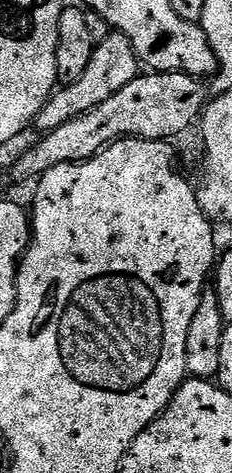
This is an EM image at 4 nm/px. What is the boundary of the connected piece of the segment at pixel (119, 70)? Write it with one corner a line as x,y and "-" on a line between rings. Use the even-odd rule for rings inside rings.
111,32
107,40
97,44
91,56
91,64
87,64
87,72
83,72
83,76
75,80
75,84
61,86
46,102
44,108
37,114
36,129
39,128
38,131
41,132
54,130
59,128
59,124
67,124
81,114
91,112
91,108
103,104
103,100
111,100
111,96
119,92
119,88
127,88
131,80
139,77
137,66
139,67
139,59
128,36

